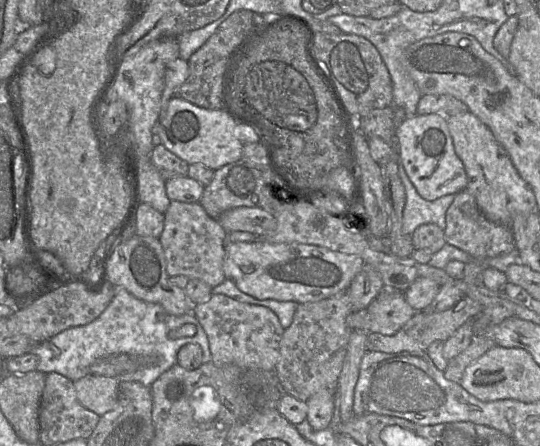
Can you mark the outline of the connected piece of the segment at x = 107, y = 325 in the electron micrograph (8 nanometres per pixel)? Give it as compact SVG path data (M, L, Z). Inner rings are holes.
M114 286L114 297L107 308L92 322L83 326L65 329L52 338L34 345L27 353L38 357L36 370L48 374L59 373L71 381L89 374L89 367L98 359L119 354L149 358L152 365L119 377L121 381L139 382L146 387L165 371L177 364L177 353L186 344L195 343L203 350L202 364L212 361L208 337L194 313L171 315L155 303L137 299L122 286ZM184 324L193 324L196 333L192 337L170 339L169 333Z

